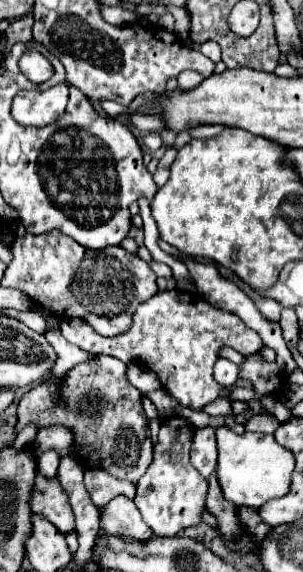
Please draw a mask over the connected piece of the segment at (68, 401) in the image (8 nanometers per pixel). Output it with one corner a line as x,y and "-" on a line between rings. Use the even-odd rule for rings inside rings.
107,355
76,364
60,380
58,402
52,400
48,382
36,384
18,402
16,432
28,424
36,424
38,430
48,426
66,426
74,434
74,458
82,468
100,468
114,478
130,480
136,484
152,462
152,440
148,436
148,420
144,414
140,416
142,392
128,382
126,367
124,362
-
116,414
128,422
96,422
98,418
110,420
-
138,418
140,422
136,422
-
132,420
136,422
136,434

